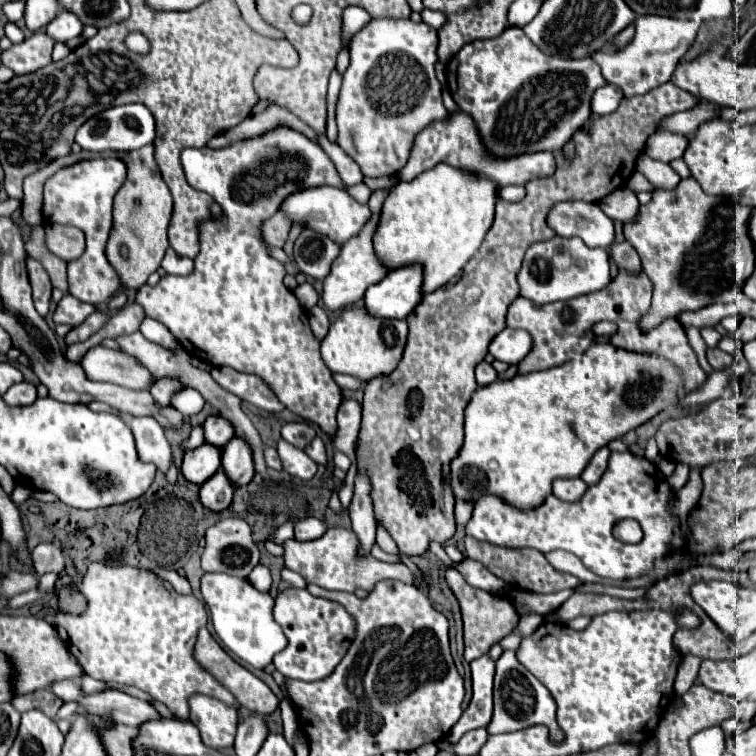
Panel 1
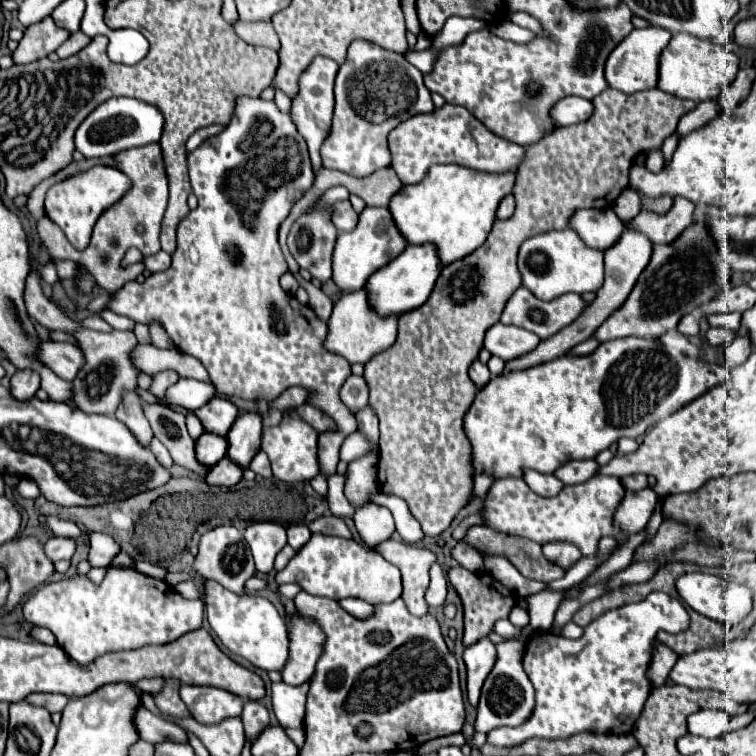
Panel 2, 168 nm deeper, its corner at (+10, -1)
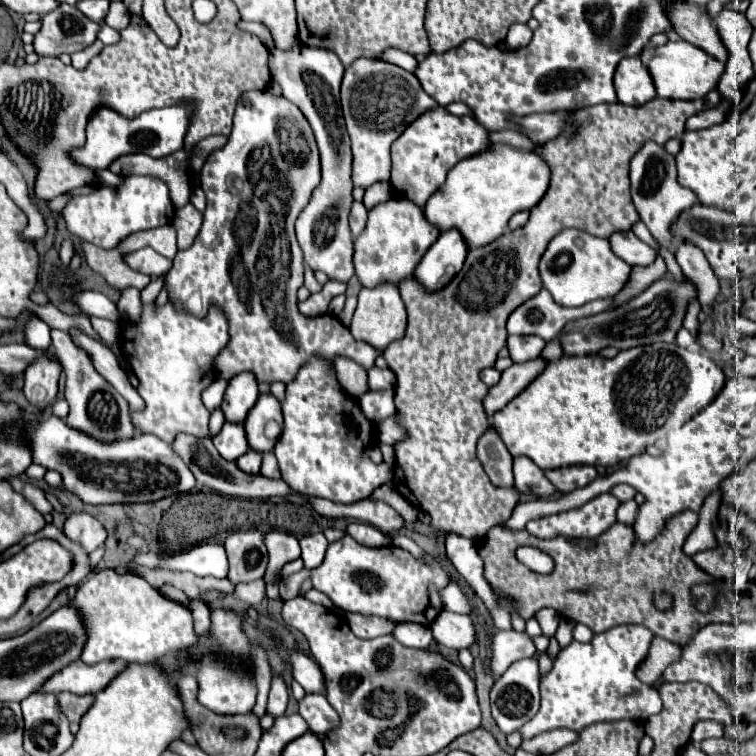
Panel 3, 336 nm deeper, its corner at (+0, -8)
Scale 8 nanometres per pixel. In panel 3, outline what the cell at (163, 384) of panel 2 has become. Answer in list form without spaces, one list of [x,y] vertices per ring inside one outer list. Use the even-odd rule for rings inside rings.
[[[154,302],[142,304],[142,316],[138,322],[122,322],[120,326],[120,352],[138,378],[138,394],[144,400],[144,410],[132,416],[138,434],[154,434],[171,444],[178,434],[192,434],[198,438],[212,438],[209,430],[210,412],[202,404],[202,392],[218,378],[214,368],[216,356],[228,346],[228,318],[218,306],[210,306],[204,318],[196,318],[184,310],[178,310],[174,302],[156,306]]]

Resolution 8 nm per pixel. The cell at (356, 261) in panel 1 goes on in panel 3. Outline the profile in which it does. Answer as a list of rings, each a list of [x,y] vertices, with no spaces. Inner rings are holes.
[[[394,196],[370,210],[366,228],[356,238],[356,252],[354,252],[356,276],[366,288],[374,288],[380,282],[398,284],[402,278],[412,276],[420,258],[438,236],[440,230],[426,220],[424,210],[418,204],[414,204],[404,196]]]

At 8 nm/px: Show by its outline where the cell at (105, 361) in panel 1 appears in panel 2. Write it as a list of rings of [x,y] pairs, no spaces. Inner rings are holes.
[[[44,341],[44,347],[40,347],[40,359],[44,359],[44,363],[48,363],[48,367],[52,367],[52,371],[64,381],[74,381],[86,363],[80,347],[56,341]]]

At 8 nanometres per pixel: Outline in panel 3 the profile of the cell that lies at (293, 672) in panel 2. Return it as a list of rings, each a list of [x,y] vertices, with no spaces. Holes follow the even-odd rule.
[[[306,694],[306,698],[300,702],[300,714],[308,722],[310,730],[320,736],[340,726],[340,716],[328,704],[326,696],[320,694]]]

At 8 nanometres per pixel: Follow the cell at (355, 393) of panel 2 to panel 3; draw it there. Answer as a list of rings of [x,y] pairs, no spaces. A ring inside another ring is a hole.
[[[372,366],[368,370],[370,390],[388,390],[388,388],[394,388],[394,382],[396,382],[396,376],[392,370],[382,370],[378,366]]]

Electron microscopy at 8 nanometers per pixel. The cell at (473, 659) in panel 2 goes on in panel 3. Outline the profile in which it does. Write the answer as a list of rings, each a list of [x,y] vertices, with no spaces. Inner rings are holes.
[[[500,630],[494,636],[492,672],[494,676],[502,676],[512,662],[530,658],[534,654],[536,654],[536,646],[532,642],[532,636],[516,630]]]

